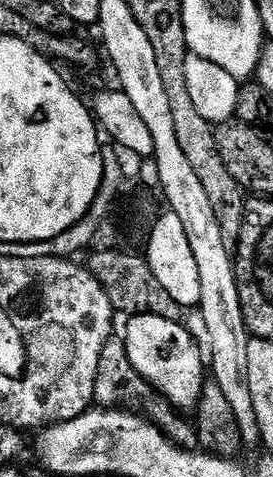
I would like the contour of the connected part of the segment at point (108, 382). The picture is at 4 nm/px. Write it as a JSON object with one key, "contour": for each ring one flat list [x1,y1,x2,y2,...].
{"contour":[[112,336,107,339,105,348,101,348,101,360,97,360,97,376,95,377,94,405,108,410,129,410,148,418,154,426,163,431,164,436,175,446,195,448,199,446,197,426,190,417,176,410,174,404,164,394,154,390,133,368,129,360,127,343,122,337]]}

